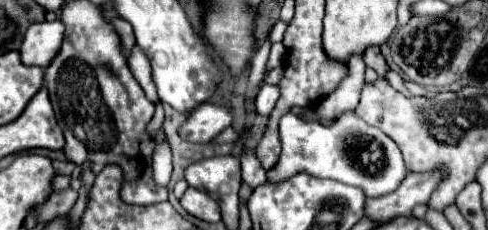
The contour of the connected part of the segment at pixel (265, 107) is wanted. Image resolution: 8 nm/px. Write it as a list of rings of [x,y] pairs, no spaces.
[[[265,85],[259,95],[257,95],[257,113],[259,115],[265,115],[269,117],[273,107],[277,105],[277,99],[279,99],[279,87],[277,85]]]

